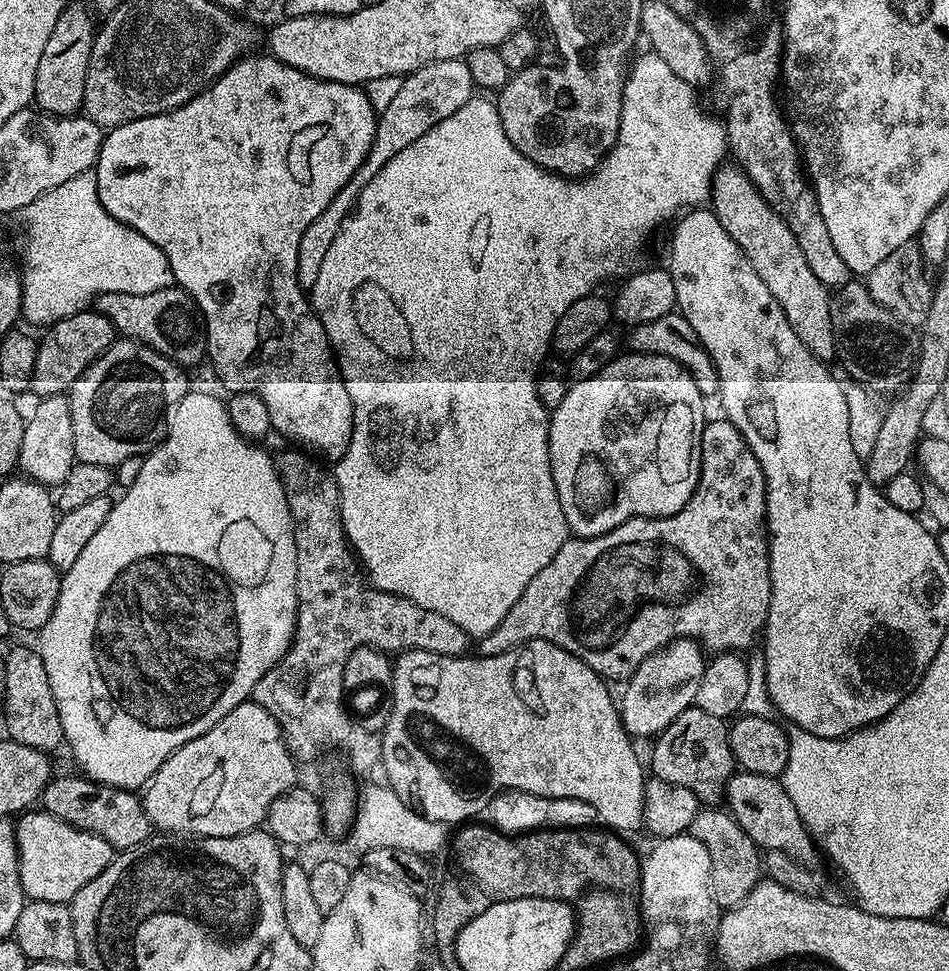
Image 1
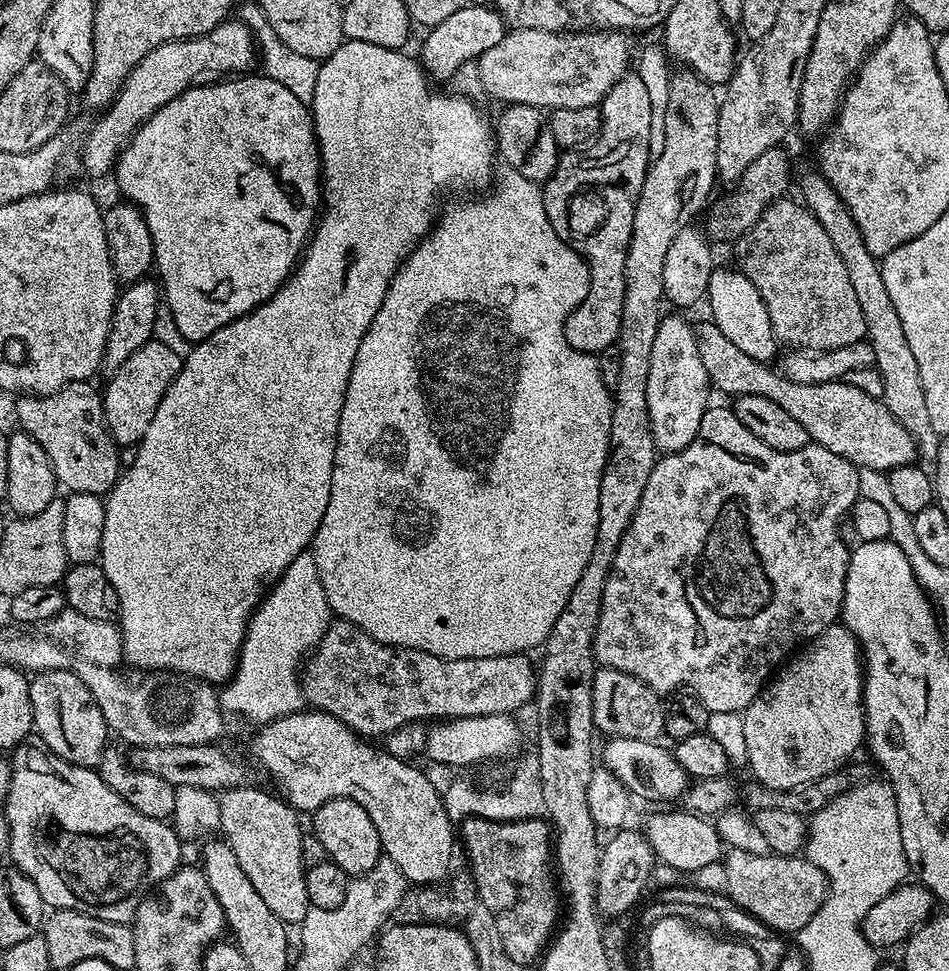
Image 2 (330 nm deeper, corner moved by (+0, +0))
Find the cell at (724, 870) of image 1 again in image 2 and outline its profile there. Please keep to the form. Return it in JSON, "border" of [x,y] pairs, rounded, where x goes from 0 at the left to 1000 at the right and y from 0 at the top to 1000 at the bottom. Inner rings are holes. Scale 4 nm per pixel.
{"border":[[[767,873],[761,889],[765,896],[763,913],[767,926],[799,946],[818,962],[841,962],[872,924],[872,902],[846,881],[786,880],[786,875]]]}

